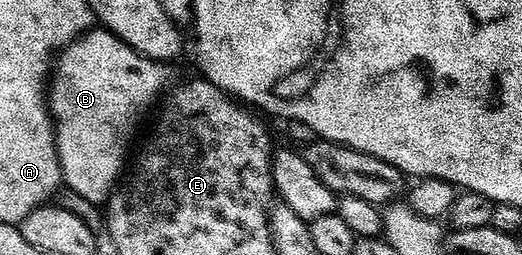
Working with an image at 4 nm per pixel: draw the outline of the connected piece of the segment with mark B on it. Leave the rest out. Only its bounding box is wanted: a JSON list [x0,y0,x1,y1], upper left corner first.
[51,27,170,206]

